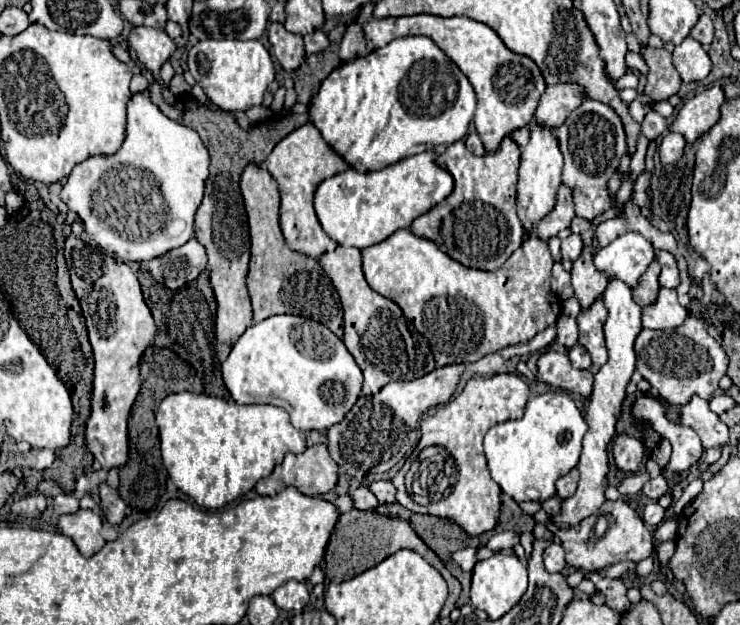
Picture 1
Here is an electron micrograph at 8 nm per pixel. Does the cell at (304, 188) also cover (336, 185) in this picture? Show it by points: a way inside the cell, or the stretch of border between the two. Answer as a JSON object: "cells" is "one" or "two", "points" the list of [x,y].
{"cells":"two","points":[[338,245],[323,230],[317,218],[314,209],[314,195],[323,180],[331,178],[335,174],[345,172],[350,167]]}

